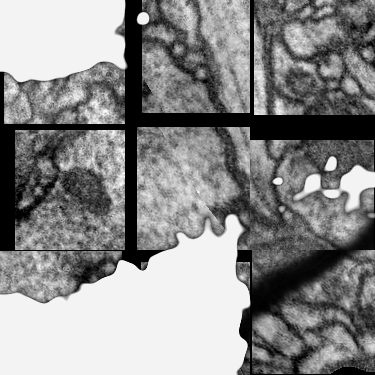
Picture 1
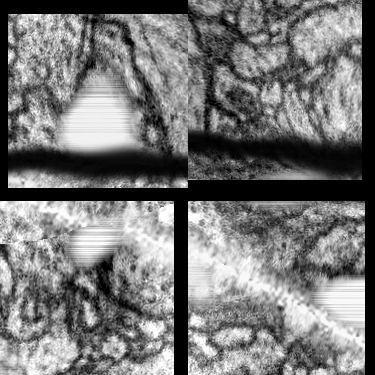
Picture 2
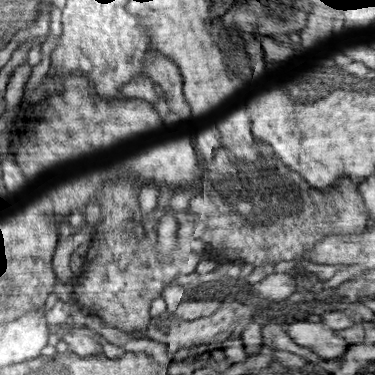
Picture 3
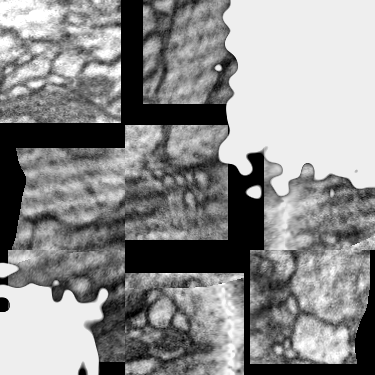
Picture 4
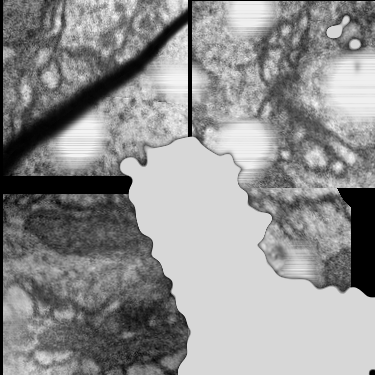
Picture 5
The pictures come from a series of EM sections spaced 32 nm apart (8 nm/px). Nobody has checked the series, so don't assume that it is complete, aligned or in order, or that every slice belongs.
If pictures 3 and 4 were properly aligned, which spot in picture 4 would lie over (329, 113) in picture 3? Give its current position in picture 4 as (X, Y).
(53, 162)

